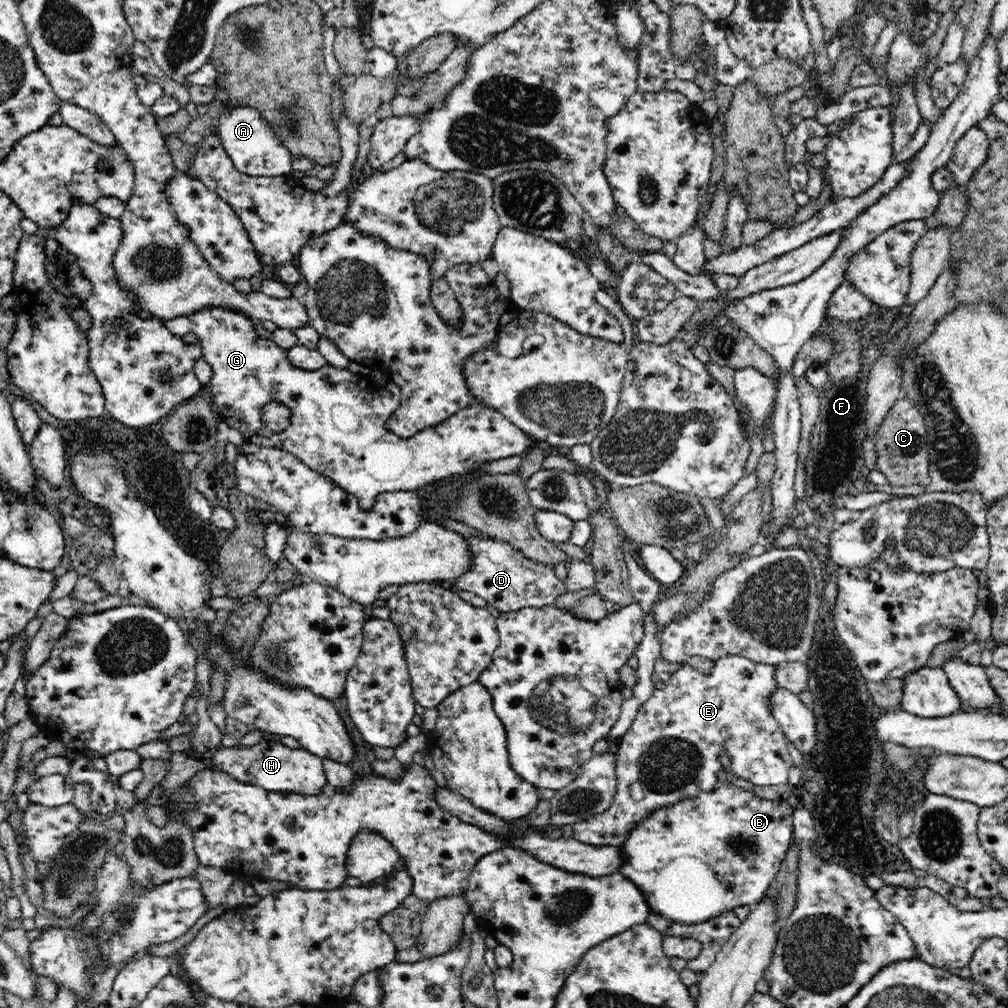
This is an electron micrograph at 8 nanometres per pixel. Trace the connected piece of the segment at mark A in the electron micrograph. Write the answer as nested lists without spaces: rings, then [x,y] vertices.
[[[236,105],[220,113],[217,118],[217,132],[229,154],[230,160],[234,162],[234,169],[247,176],[289,176],[295,158],[290,154],[283,142],[278,139],[276,131],[265,120],[260,109],[248,108],[245,105]]]

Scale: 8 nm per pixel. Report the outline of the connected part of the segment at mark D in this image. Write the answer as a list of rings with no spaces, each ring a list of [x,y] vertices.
[[[483,535],[481,538],[472,536],[467,544],[474,556],[474,568],[460,576],[458,580],[447,583],[455,590],[468,590],[476,596],[484,598],[487,604],[498,608],[501,613],[514,612],[526,607],[545,607],[552,604],[557,596],[566,592],[565,584],[556,577],[554,566],[543,566],[522,554],[506,541],[492,539]]]

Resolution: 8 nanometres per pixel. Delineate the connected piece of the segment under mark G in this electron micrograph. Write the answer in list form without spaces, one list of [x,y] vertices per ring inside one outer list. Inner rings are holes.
[[[214,305],[213,307],[207,307],[199,309],[198,312],[187,313],[186,316],[178,316],[178,318],[172,318],[165,322],[166,327],[170,331],[177,333],[178,336],[188,334],[196,334],[197,340],[200,340],[203,359],[212,367],[213,375],[209,382],[205,385],[206,390],[209,391],[210,396],[213,398],[213,402],[218,406],[220,416],[226,422],[230,428],[238,430],[244,440],[250,443],[259,444],[265,447],[280,446],[285,449],[286,452],[291,452],[294,456],[297,456],[308,468],[314,469],[316,472],[322,473],[330,480],[334,481],[340,488],[345,489],[346,492],[354,493],[360,502],[369,506],[374,502],[375,497],[382,492],[400,492],[402,490],[416,491],[418,488],[429,487],[431,485],[440,484],[443,480],[466,480],[466,476],[478,476],[478,472],[486,472],[486,468],[490,468],[490,464],[498,464],[498,460],[510,460],[510,456],[523,456],[523,452],[529,450],[536,440],[526,435],[521,429],[518,429],[508,418],[506,418],[501,412],[498,412],[490,407],[484,408],[483,404],[470,404],[466,408],[459,409],[458,412],[452,414],[433,426],[424,428],[421,432],[410,438],[402,438],[398,435],[392,435],[387,431],[388,420],[390,416],[394,414],[395,409],[401,404],[402,392],[401,388],[392,381],[387,375],[380,374],[377,378],[371,378],[369,375],[361,376],[351,373],[348,368],[336,368],[332,364],[326,364],[315,370],[304,370],[293,365],[288,359],[286,354],[287,349],[280,348],[271,338],[269,340],[262,339],[250,320],[250,317],[244,313],[236,312],[233,309],[224,309],[220,305]],[[268,402],[279,402],[285,404],[290,408],[291,422],[290,426],[284,430],[284,432],[273,432],[269,430],[262,421],[262,408],[268,404]]]

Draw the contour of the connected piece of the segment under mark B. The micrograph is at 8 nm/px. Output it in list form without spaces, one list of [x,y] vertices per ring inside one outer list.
[[[732,784],[701,792],[693,799],[656,810],[634,826],[632,834],[622,844],[626,862],[618,872],[641,889],[651,913],[682,924],[700,924],[739,906],[753,908],[774,882],[786,851],[794,842],[794,808],[792,801],[762,799],[754,791],[744,791]]]

